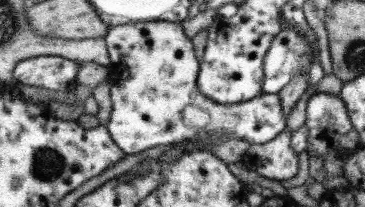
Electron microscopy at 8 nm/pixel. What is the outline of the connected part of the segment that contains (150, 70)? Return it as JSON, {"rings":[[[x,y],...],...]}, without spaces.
{"rings":[[[163,20],[119,24],[109,28],[105,46],[109,54],[105,70],[111,94],[111,116],[105,128],[125,154],[135,156],[149,148],[179,144],[207,132],[225,132],[229,138],[265,144],[285,130],[285,112],[281,110],[279,94],[255,96],[235,106],[217,106],[199,96],[195,88],[199,62],[181,24]]]}

